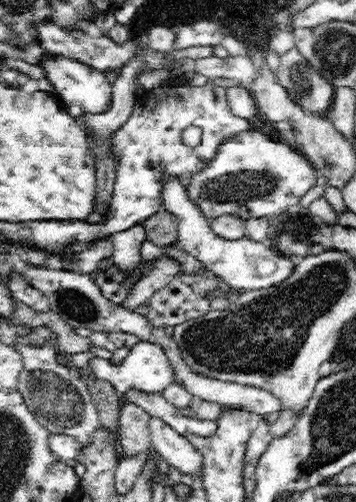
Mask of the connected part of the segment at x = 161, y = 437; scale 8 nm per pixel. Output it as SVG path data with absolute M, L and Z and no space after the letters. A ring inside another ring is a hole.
M150 417L148 427L152 448L171 467L188 474L197 473L202 469L202 454L188 438L174 431L159 417Z

